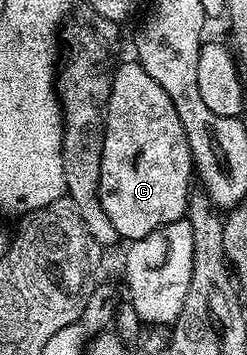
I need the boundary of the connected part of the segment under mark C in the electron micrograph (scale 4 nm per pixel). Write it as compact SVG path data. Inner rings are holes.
M138 62L123 64L114 69L111 78L111 93L103 126L103 157L99 171L99 197L113 230L124 241L145 238L153 230L169 222L177 222L187 215L187 197L193 191L193 161L185 128L177 110L165 92L145 72Z

